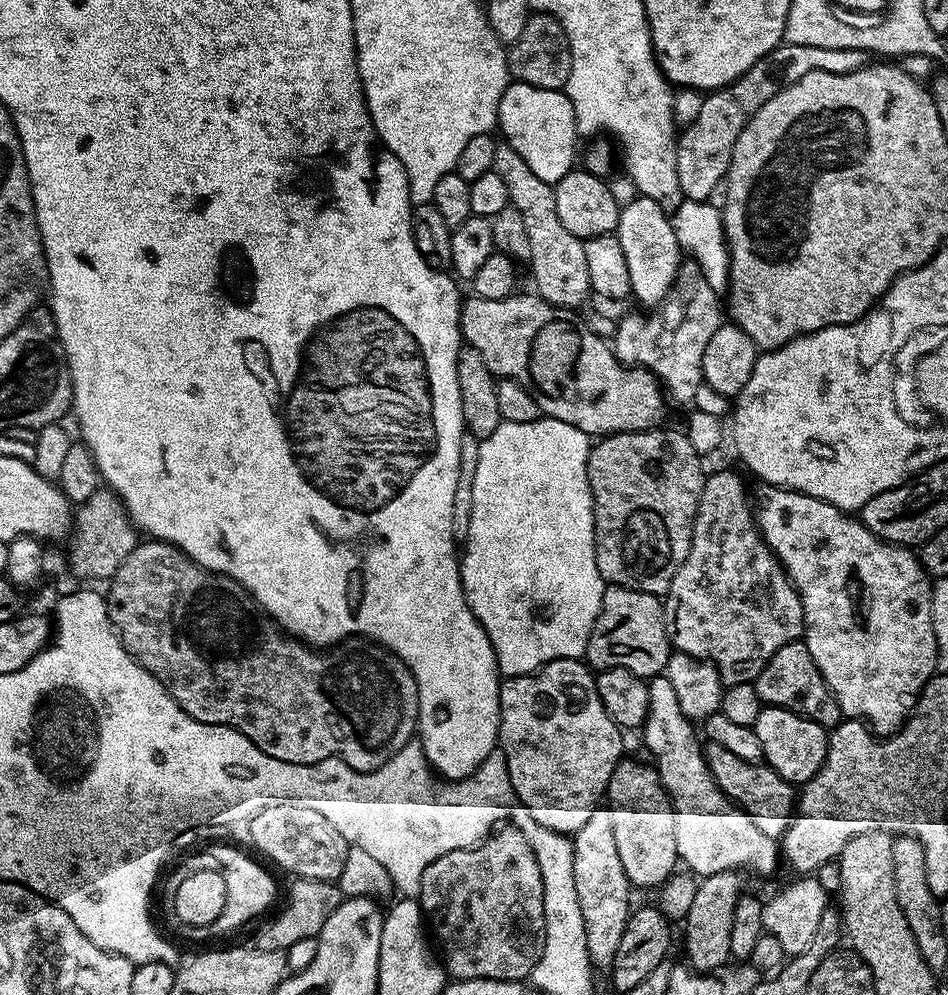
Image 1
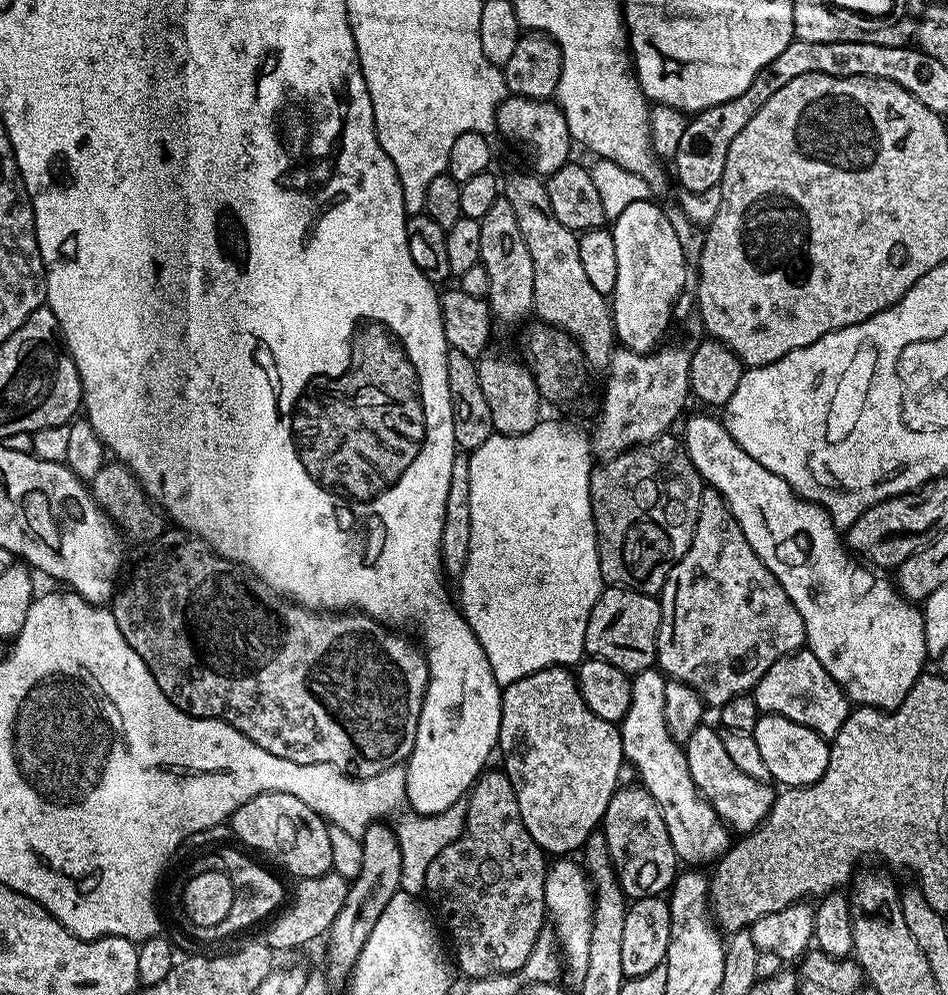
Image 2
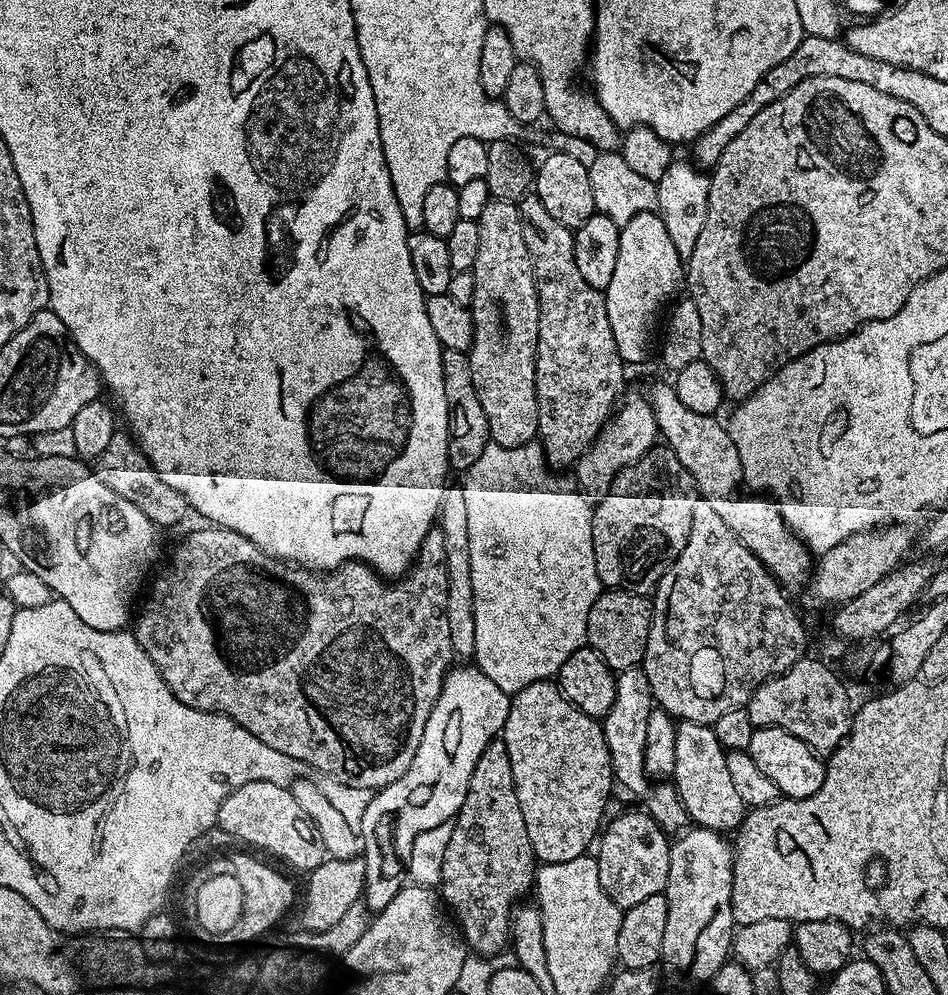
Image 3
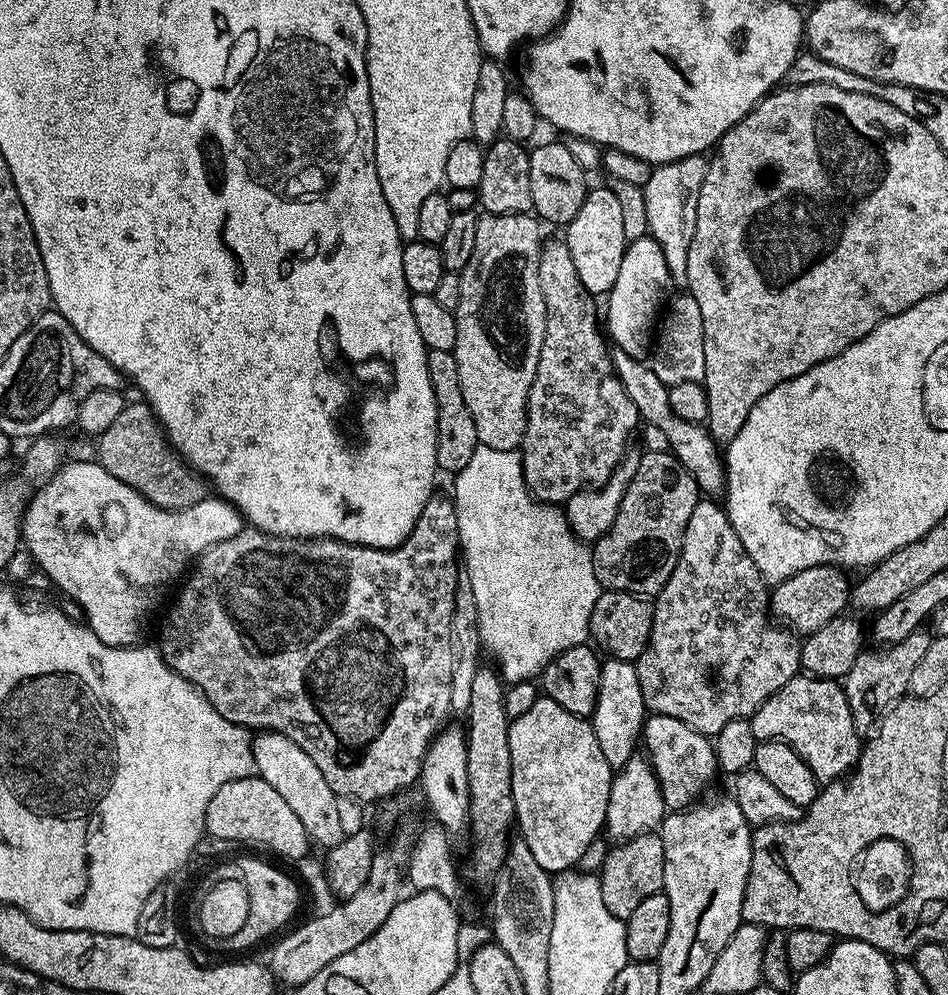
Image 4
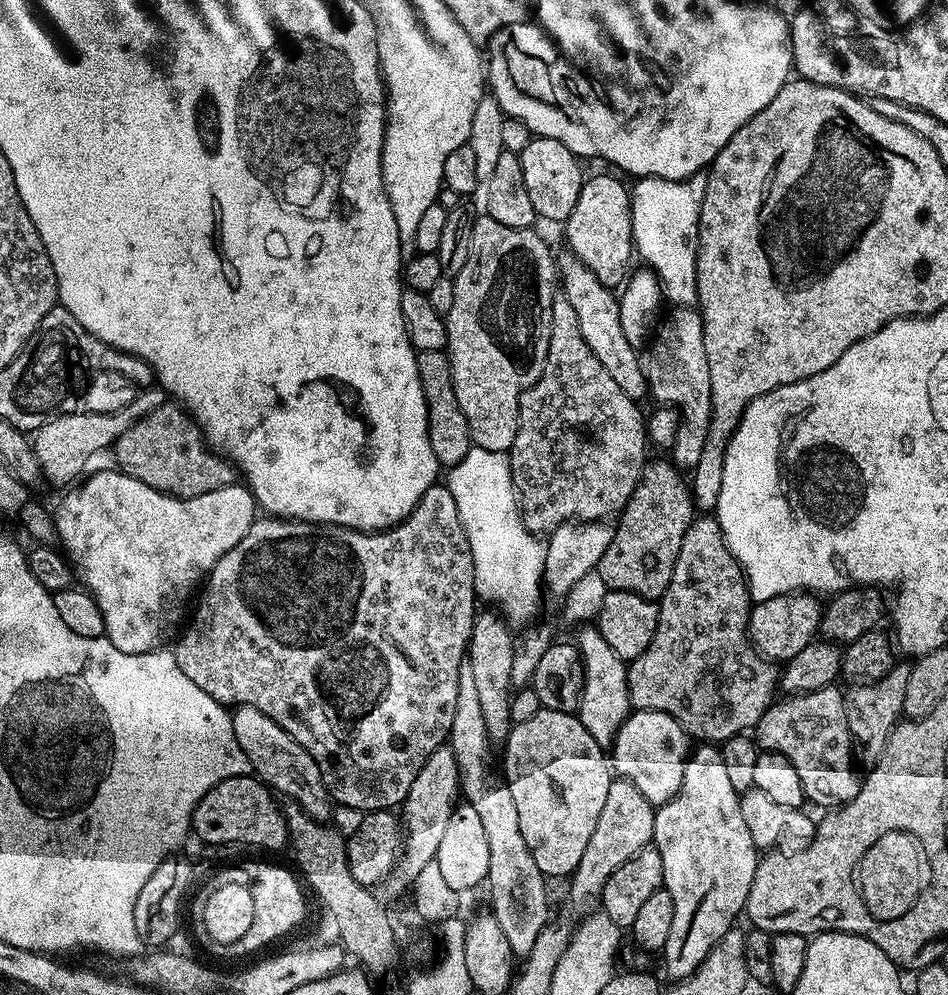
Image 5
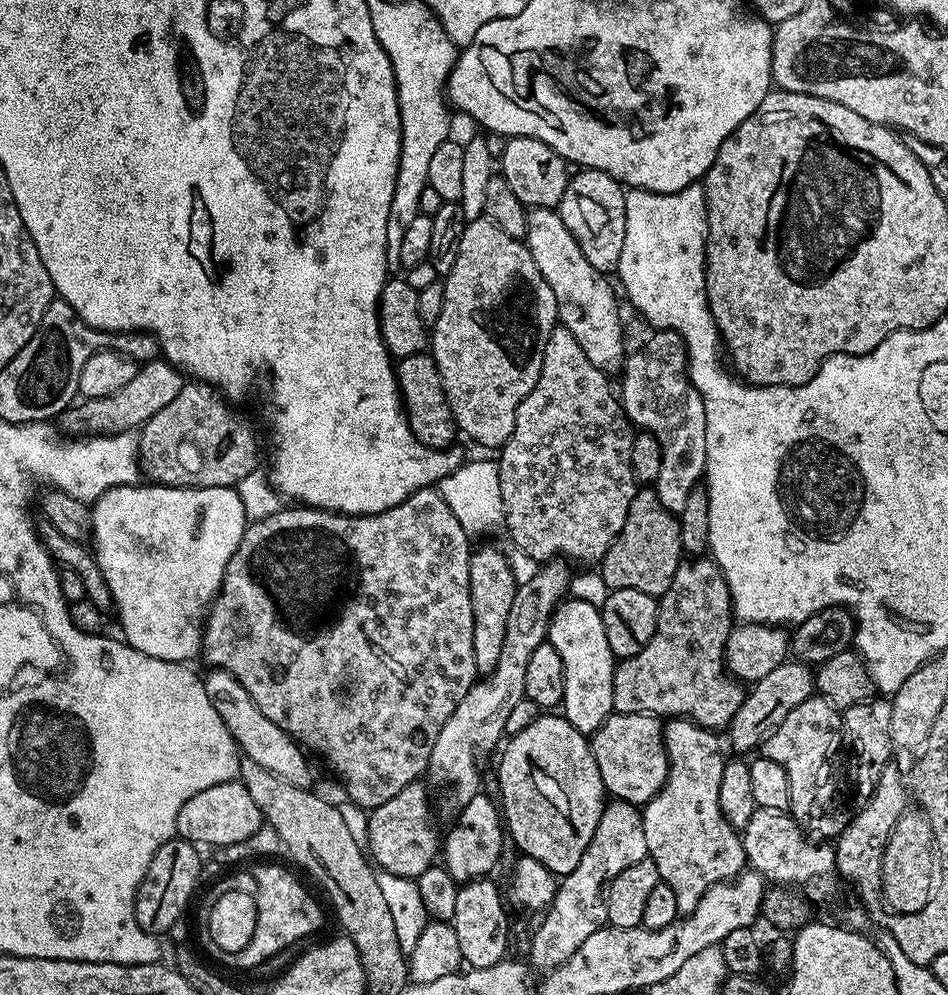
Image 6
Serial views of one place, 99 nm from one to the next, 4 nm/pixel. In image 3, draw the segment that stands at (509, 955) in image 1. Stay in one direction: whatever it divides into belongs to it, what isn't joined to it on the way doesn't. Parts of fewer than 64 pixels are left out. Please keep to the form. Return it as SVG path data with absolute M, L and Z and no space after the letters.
M503 739L491 740L478 758L478 766L474 766L474 774L470 774L470 786L460 811L454 817L454 831L450 834L450 842L446 842L446 858L440 871L441 899L450 910L454 910L461 937L475 955L490 958L507 947L514 905L535 883L537 867L538 862L526 834L526 822L522 818L522 806L518 806L506 746Z

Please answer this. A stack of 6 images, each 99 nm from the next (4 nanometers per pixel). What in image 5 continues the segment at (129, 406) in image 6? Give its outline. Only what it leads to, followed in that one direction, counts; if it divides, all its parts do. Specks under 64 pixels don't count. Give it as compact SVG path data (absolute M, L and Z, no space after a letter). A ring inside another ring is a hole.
M149 386L137 391L136 400L129 408L118 410L114 414L90 414L83 410L53 415L41 428L35 429L31 437L32 449L40 463L40 471L45 481L52 484L68 484L81 479L80 471L92 460L95 452L104 452L113 447L116 439L141 416L148 416L150 410L166 402L166 393L159 386ZM80 476L80 477L79 477ZM77 479L77 480L76 480ZM71 480L76 480L72 481Z

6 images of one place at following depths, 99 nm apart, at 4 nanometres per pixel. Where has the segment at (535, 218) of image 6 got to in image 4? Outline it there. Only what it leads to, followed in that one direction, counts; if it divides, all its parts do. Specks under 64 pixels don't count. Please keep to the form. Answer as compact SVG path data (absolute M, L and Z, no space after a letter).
M616 350L612 352L612 370L622 382L622 390L626 390L630 402L638 406L641 421L645 425L653 424L668 439L667 447L694 478L697 488L708 494L723 493L726 488L726 468L722 463L721 453L720 456L716 453L719 452L717 444L712 441L712 435L704 424L686 422L673 416L668 405L669 385L664 384L658 374L654 374L651 363L635 360L630 358L630 354Z

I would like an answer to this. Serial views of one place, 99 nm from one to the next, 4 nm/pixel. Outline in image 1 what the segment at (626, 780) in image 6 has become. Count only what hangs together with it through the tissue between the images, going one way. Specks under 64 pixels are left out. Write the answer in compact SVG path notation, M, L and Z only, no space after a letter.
M709 743L706 755L710 774L725 796L737 808L743 808L750 818L754 818L754 826L758 826L762 834L783 837L798 804L797 789L783 780L773 768L769 768L767 763L738 758L738 754L730 754L730 750L717 744Z

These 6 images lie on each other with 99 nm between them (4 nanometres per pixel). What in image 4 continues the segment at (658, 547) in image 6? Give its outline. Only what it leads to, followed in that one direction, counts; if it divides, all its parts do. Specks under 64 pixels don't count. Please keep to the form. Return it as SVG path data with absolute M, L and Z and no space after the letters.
M663 451L643 453L640 456L638 470L622 498L622 506L618 506L618 518L614 518L614 526L610 526L610 530L591 545L594 574L601 589L633 592L635 596L655 598L666 586L678 562L686 534L686 522L690 522L690 514L694 514L694 506L701 499L702 492L691 474L682 466L682 462L671 451Z

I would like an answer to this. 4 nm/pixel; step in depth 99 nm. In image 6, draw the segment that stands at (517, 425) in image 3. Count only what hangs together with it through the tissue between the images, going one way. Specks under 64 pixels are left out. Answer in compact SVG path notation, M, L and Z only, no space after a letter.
M486 218L465 223L458 242L458 258L454 258L454 266L442 283L442 314L438 314L438 322L430 328L432 361L438 366L457 429L474 443L499 450L514 430L514 418L522 398L526 398L526 394L534 390L534 382L538 382L550 330L558 326L556 295L542 270L538 270L538 262L534 262L527 243L506 234L506 230L498 230L498 226Z

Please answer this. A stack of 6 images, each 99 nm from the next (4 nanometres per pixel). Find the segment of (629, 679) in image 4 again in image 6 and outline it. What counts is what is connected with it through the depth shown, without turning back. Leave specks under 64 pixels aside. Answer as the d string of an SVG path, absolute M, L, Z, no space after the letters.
M568 598L557 607L552 614L552 621L548 623L547 643L558 650L558 655L562 658L564 667L564 703L562 705L562 715L568 719L570 726L574 730L585 734L597 732L606 722L608 716L613 715L614 709L614 674L618 663L617 657L612 655L610 642L606 642L606 626L600 617L600 608L592 605L588 600L572 600Z

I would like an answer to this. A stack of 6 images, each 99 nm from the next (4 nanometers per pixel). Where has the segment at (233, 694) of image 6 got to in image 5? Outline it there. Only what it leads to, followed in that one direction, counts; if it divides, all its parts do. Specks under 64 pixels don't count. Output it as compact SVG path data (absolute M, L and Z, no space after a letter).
M239 705L231 713L231 718L234 738L238 738L238 746L242 746L251 771L273 793L281 797L289 796L287 799L297 804L308 816L321 822L327 821L334 804L322 782L322 774L314 758L310 758L310 754L306 754L306 750L298 746L298 742L294 742L294 738L290 738L290 734L286 734L282 726L278 726L278 722L266 718L266 714L262 714L262 710L254 710L254 706Z

